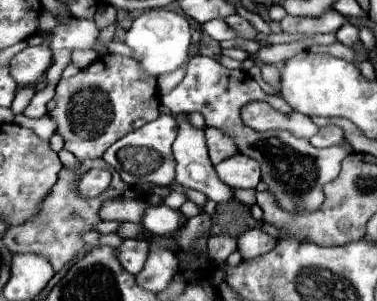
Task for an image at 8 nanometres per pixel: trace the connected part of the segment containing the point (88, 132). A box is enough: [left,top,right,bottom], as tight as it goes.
[48,53,160,159]

